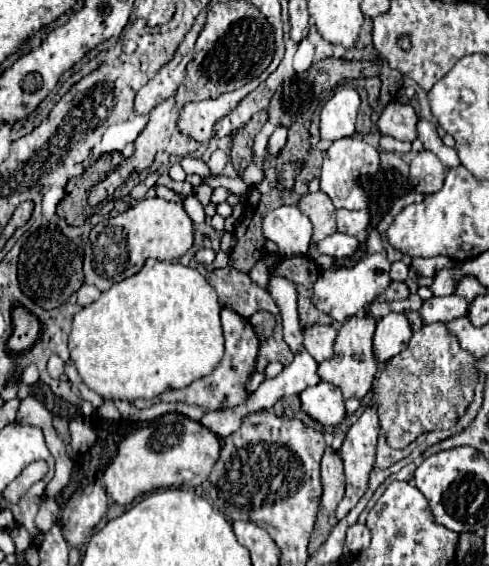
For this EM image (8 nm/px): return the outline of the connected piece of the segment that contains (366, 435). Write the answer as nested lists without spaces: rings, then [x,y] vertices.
[[[365,408],[365,412],[359,416],[359,420],[347,430],[347,436],[343,440],[343,446],[339,450],[341,460],[343,460],[343,470],[345,470],[345,496],[337,508],[337,518],[341,520],[365,494],[367,484],[369,484],[369,472],[375,462],[375,446],[377,446],[377,434],[379,434],[379,420],[375,408]]]

